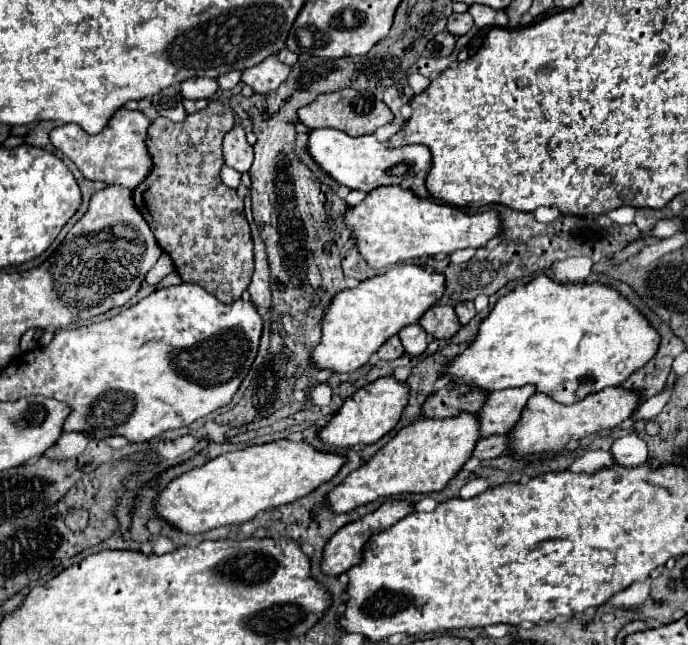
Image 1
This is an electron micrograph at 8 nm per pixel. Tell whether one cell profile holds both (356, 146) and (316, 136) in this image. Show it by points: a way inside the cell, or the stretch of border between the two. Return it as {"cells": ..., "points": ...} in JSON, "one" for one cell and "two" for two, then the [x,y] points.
{"cells":"one","points":[[319,139]]}

